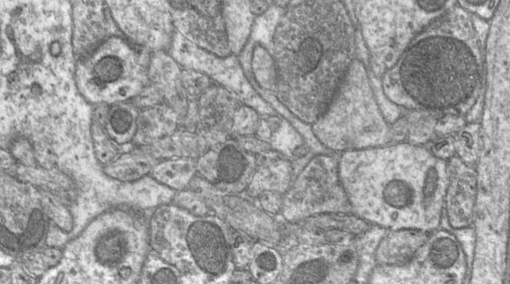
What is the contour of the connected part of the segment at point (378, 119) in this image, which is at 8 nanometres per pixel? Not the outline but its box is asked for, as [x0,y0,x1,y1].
[312,58,391,153]

